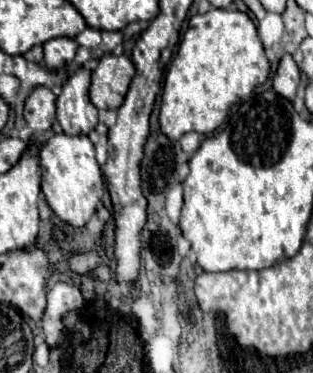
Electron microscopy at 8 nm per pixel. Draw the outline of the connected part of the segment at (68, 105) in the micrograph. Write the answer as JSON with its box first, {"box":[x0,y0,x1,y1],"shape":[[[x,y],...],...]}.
{"box":[57,69,97,135],"shape":[[[77,69],[57,97],[57,121],[67,135],[89,135],[97,125],[97,109],[89,101],[91,73]]]}

